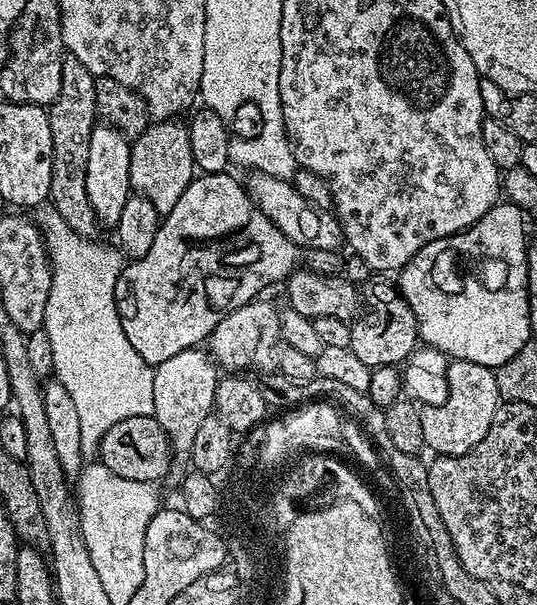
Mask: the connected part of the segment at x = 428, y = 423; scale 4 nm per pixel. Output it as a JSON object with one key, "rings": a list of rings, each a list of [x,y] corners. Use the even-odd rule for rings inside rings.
{"rings":[[[467,360],[450,361],[447,368],[447,384],[449,391],[445,403],[438,406],[421,406],[423,440],[425,444],[435,448],[435,452],[439,456],[463,456],[467,452],[471,452],[471,448],[475,448],[475,444],[479,444],[479,440],[483,440],[483,436],[487,436],[495,412],[498,406],[502,405],[503,399],[499,392],[496,373],[483,364],[475,364]]]}

